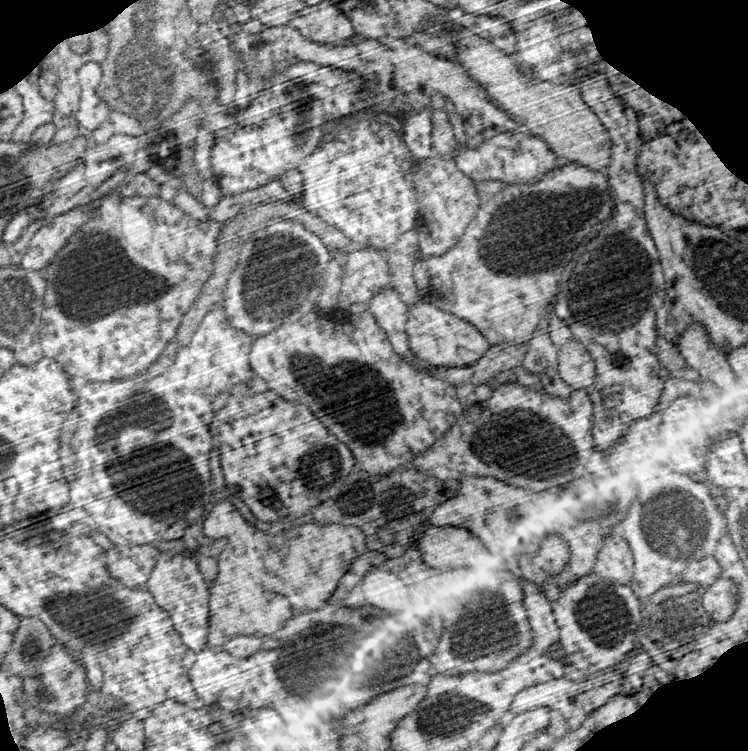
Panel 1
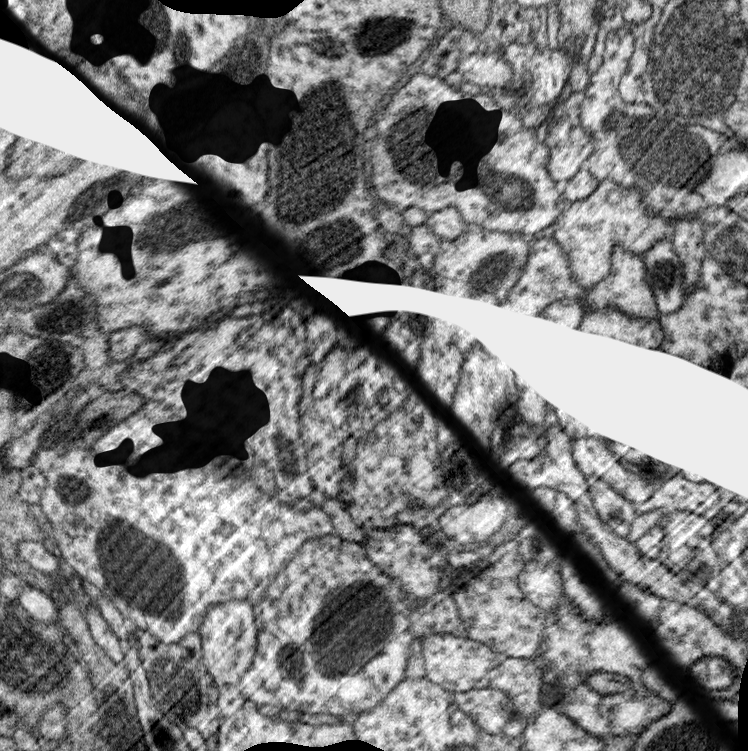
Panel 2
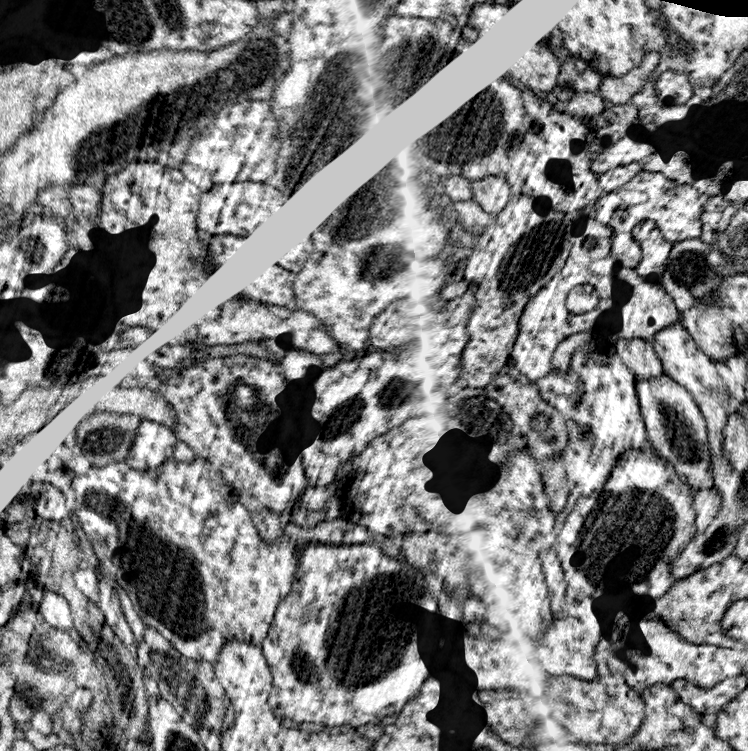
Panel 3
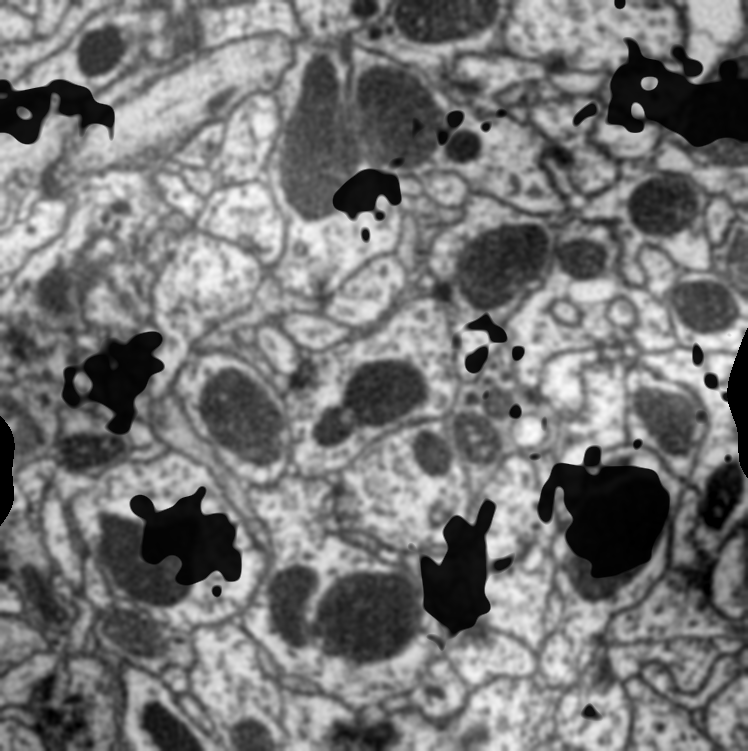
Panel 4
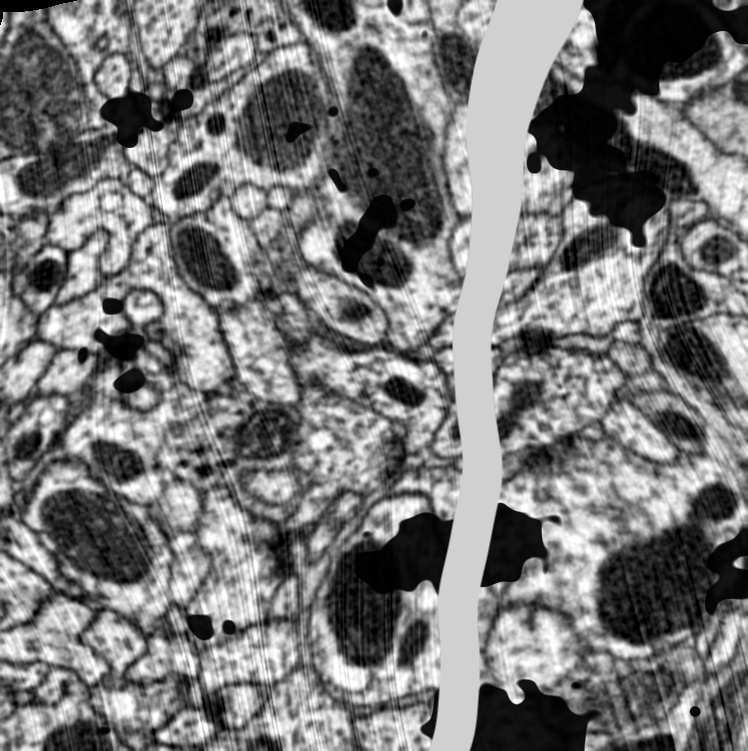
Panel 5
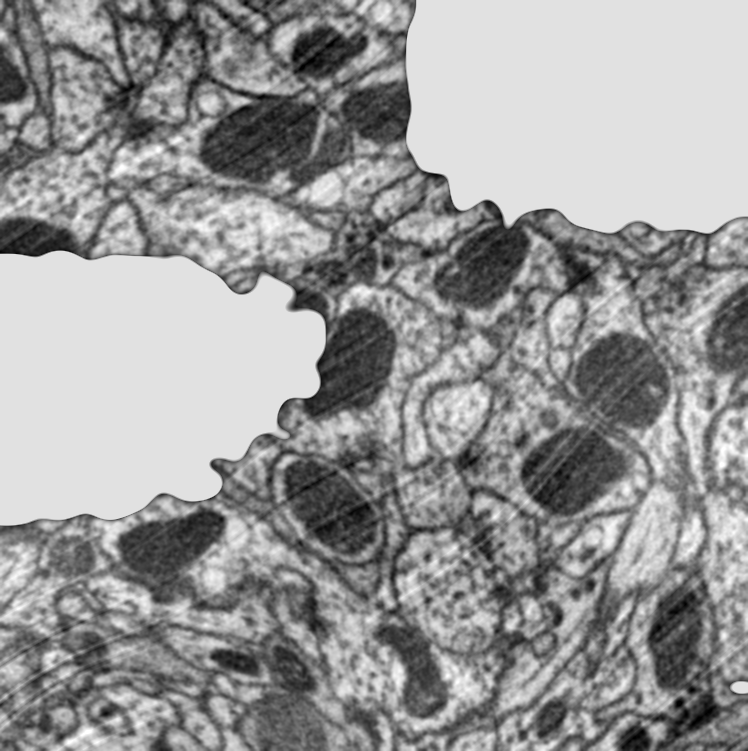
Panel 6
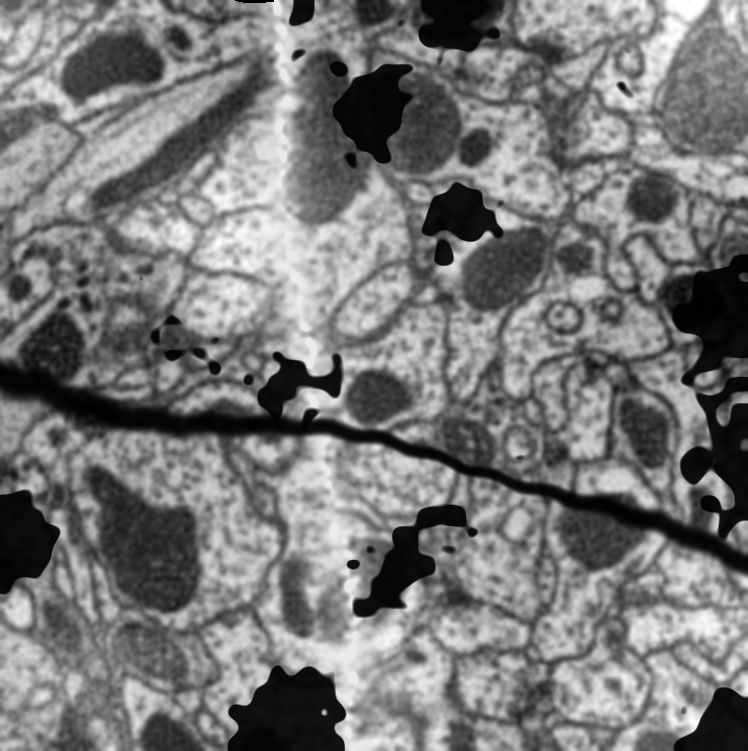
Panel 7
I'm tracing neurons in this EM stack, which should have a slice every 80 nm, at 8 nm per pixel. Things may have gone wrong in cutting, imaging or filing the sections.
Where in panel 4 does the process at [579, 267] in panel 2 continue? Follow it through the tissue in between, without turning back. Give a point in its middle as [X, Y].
[659, 210]

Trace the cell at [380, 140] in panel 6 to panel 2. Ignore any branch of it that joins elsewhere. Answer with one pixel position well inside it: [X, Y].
[617, 512]

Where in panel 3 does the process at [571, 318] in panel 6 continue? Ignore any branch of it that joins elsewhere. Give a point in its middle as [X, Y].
[495, 195]

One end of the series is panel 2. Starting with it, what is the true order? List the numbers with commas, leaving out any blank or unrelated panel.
2, 5, 3, 7, 4, 1, 6

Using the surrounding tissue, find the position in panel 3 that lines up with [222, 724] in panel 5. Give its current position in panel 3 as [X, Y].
[530, 738]

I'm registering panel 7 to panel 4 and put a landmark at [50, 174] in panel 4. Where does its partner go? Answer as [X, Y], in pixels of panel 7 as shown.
[35, 215]

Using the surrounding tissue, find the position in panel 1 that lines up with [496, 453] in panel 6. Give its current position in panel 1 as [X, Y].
[468, 288]

